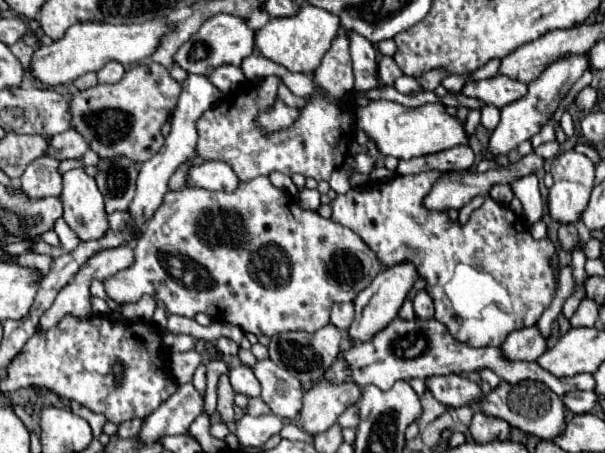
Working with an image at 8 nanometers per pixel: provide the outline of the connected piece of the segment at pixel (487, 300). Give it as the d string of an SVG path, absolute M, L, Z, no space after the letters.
M428 170L410 176L396 174L384 182L368 182L356 186L330 202L332 220L356 232L378 256L382 268L412 262L418 270L418 276L426 280L426 292L432 296L436 306L436 320L442 322L456 340L474 348L500 346L510 332L534 326L542 312L550 306L552 292L556 288L550 260L554 260L558 266L556 250L548 238L534 240L522 218L490 196L486 196L484 204L470 214L466 224L450 220L446 210L428 210L424 206L424 198L430 194L432 186L442 174L444 172L440 170Z

